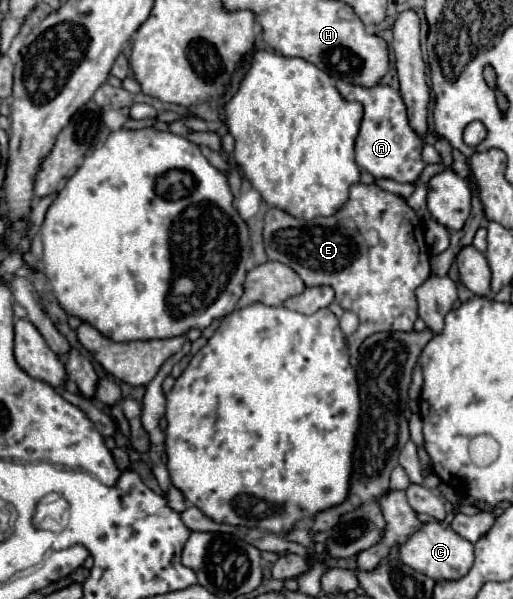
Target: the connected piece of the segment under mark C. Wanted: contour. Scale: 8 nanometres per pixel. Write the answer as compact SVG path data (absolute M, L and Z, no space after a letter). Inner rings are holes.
M426 523L418 533L414 533L414 537L410 537L410 541L406 541L406 545L400 547L400 559L404 565L426 573L434 581L458 581L474 563L474 545L440 523Z

